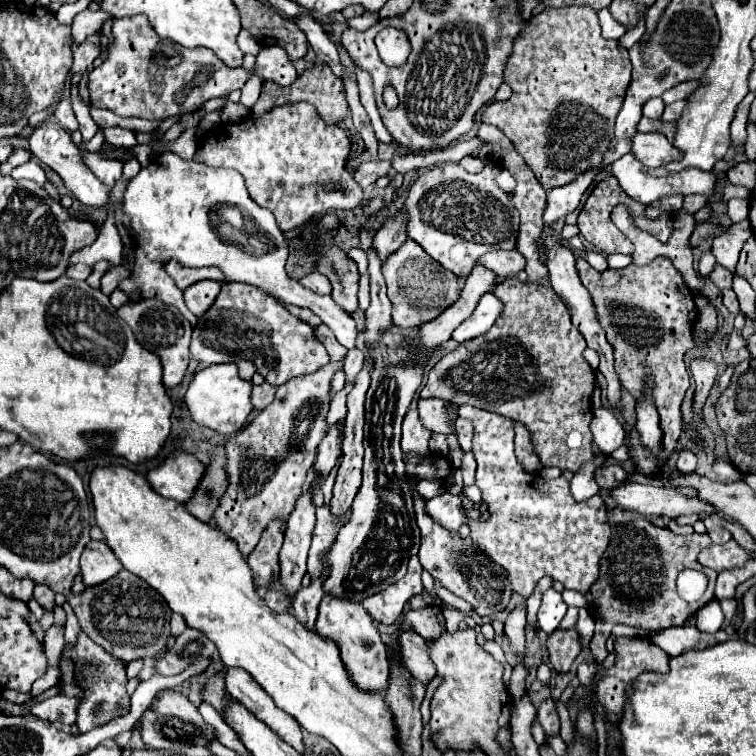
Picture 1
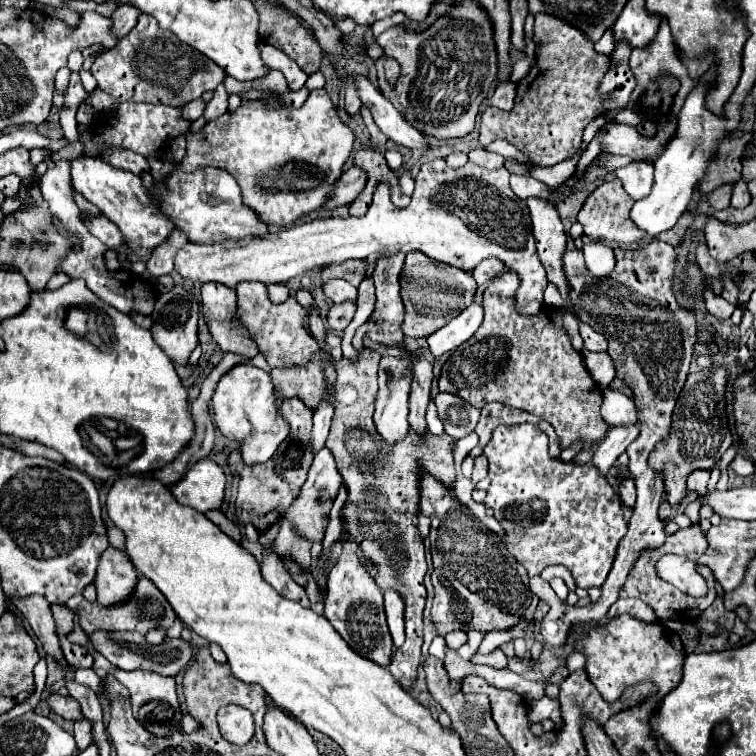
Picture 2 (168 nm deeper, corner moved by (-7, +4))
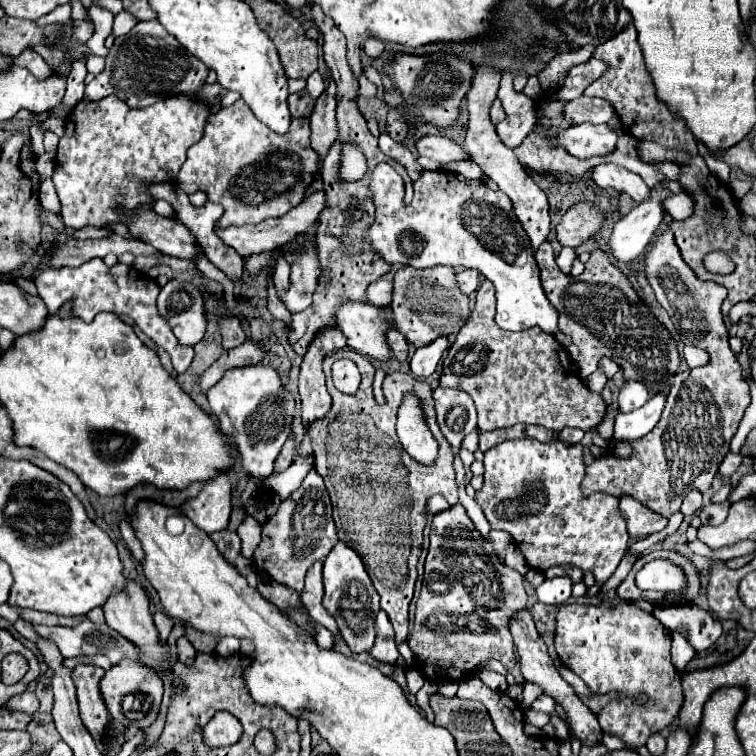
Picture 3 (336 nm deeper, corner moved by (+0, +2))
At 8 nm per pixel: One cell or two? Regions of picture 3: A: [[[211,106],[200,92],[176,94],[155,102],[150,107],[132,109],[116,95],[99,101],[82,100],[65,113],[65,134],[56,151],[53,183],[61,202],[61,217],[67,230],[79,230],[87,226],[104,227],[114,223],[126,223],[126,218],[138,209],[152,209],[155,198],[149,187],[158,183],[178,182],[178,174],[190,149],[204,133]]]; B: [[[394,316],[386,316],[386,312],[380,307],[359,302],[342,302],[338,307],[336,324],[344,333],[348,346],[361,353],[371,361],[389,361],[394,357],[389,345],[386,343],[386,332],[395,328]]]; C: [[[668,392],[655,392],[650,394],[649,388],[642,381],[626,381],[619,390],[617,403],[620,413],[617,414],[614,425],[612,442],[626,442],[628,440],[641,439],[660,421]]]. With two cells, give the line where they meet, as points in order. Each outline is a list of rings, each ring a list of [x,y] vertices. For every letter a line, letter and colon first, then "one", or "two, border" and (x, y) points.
A: one
B: one
C: two, border (651, 395), (636, 409), (620, 412)

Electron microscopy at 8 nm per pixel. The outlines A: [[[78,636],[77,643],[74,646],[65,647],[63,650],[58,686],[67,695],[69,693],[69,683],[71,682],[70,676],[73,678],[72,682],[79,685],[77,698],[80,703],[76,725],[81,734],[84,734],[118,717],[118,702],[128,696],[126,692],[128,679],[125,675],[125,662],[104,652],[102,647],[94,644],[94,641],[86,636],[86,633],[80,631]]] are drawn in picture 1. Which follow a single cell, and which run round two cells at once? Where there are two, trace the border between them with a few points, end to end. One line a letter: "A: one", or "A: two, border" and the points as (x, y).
A: one

